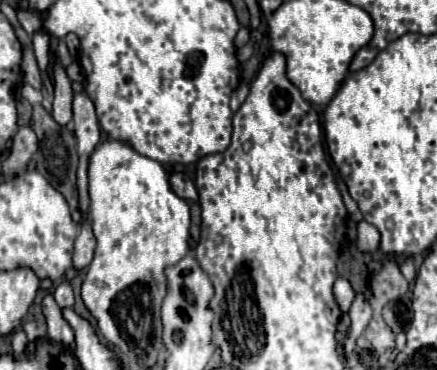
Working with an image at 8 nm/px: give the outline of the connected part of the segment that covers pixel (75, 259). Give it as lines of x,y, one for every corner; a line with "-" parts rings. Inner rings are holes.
82,223
82,231
76,237
74,243
74,255
72,255
72,267
76,271
84,269
90,265
90,259
94,259
94,247
96,247
96,239
92,235
92,227
90,223

